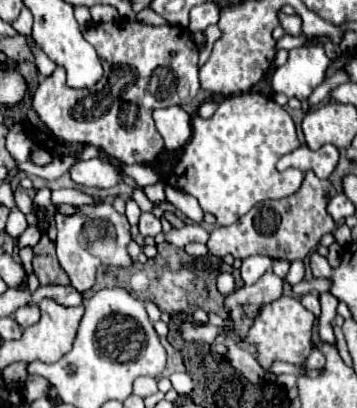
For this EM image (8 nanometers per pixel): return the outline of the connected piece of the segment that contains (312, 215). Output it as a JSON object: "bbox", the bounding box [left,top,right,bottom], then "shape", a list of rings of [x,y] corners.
{"bbox":[209,170,335,260],"shape":[[[311,170],[305,172],[305,180],[301,188],[281,200],[265,200],[253,206],[245,216],[241,216],[235,224],[225,228],[215,228],[209,234],[209,252],[223,258],[231,254],[233,258],[247,258],[253,254],[263,254],[269,258],[283,258],[283,260],[303,260],[309,256],[315,246],[319,244],[321,236],[335,230],[333,218],[327,214],[327,202],[335,196],[335,188],[329,180],[317,178]]]}

